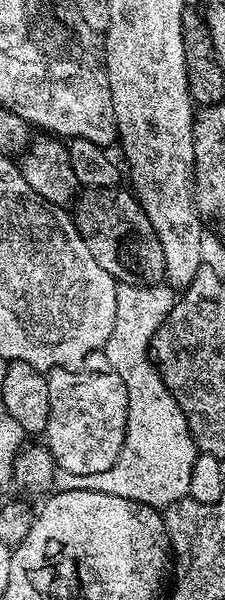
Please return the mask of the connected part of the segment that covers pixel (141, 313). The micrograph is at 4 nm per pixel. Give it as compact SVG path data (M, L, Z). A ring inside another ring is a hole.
M167 283L117 284L114 331L110 331L110 339L102 352L108 358L110 367L122 375L122 383L126 383L128 435L110 471L98 471L98 475L81 477L64 473L52 481L53 490L61 493L98 491L106 495L118 495L122 499L134 499L161 511L191 494L194 459L198 450L182 407L178 407L174 395L170 395L166 383L162 383L150 356L154 331L158 331L175 305L176 298L173 286Z

